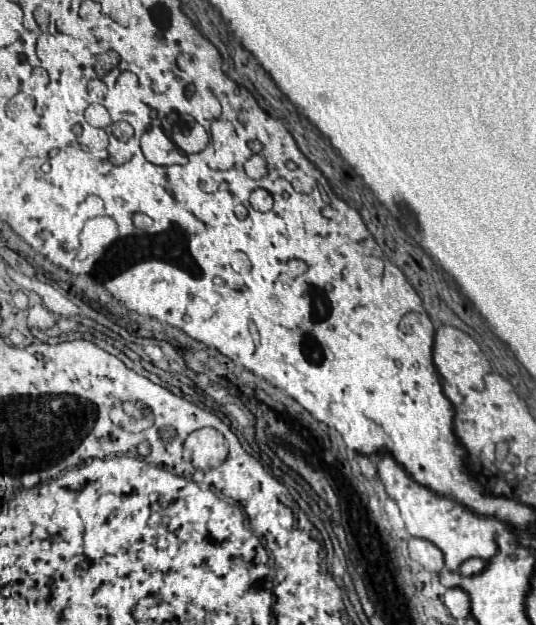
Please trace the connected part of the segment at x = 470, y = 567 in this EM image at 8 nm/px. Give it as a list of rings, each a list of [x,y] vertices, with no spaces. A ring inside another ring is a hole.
[[[471,558],[471,560],[465,560],[463,562],[463,576],[473,576],[473,574],[479,574],[481,570],[485,568],[485,560],[481,558]]]

